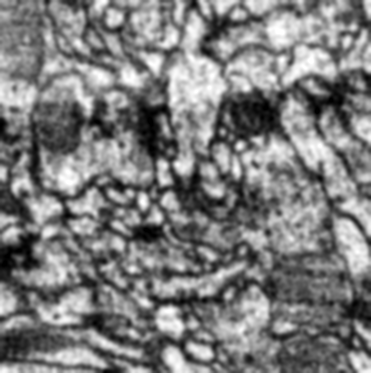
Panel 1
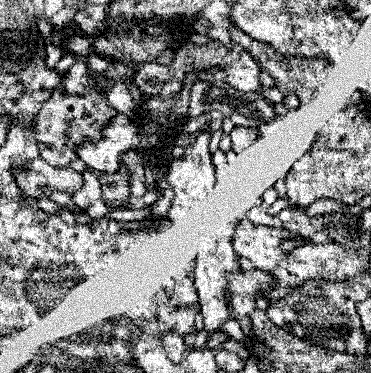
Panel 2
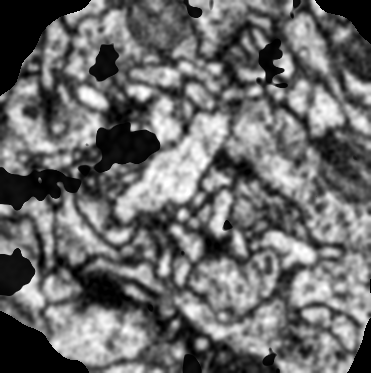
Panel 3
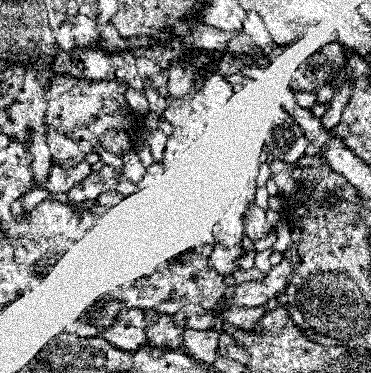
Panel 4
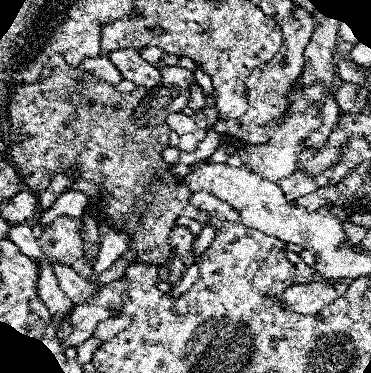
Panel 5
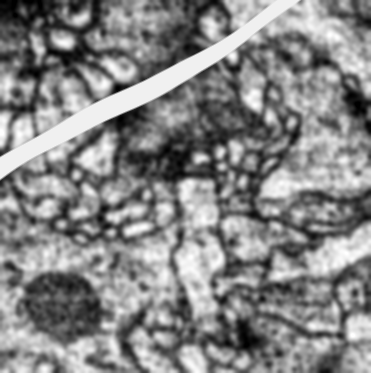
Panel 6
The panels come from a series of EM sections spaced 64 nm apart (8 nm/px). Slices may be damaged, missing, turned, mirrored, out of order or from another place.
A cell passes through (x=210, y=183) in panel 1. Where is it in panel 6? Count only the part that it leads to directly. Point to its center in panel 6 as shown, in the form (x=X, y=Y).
(x=247, y=237)

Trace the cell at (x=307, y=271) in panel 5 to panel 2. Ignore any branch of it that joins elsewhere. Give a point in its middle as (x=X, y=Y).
(x=176, y=349)

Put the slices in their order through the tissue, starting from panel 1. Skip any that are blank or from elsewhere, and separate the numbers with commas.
1, 4, 3, 2, 6, 5

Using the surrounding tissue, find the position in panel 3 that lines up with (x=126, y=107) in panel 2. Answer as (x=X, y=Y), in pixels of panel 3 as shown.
(x=183, y=277)

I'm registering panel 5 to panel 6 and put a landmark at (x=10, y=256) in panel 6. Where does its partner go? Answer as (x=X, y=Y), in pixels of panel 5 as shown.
(x=148, y=366)

